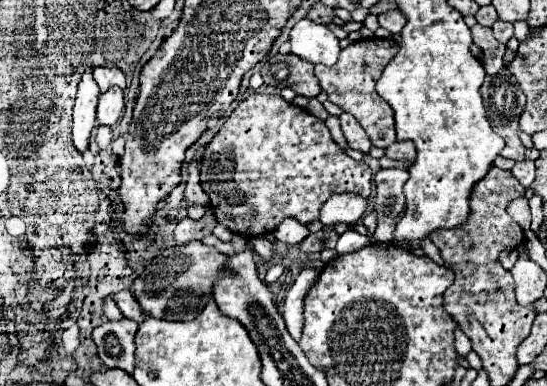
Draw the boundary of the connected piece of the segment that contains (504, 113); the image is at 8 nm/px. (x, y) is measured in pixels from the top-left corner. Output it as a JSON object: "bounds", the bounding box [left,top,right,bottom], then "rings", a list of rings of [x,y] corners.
{"bounds":[481,69,525,161],"rings":[[[507,69],[499,71],[497,75],[487,75],[481,85],[481,95],[493,131],[505,139],[501,155],[515,161],[525,159],[525,147],[523,143],[519,143],[517,137],[519,115],[525,105],[525,95],[515,77]]]}

